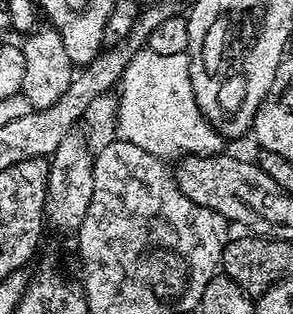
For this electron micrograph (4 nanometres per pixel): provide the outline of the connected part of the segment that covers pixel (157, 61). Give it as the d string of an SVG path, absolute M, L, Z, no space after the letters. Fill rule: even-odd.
M148 49L134 52L117 91L118 138L160 157L175 155L178 151L187 155L212 154L216 136L203 135L209 131L208 124L199 117L187 119L183 112L183 103L179 100L179 71L175 64L174 58Z

